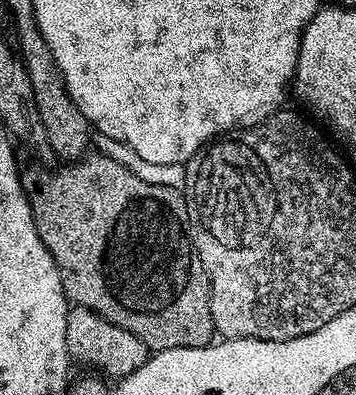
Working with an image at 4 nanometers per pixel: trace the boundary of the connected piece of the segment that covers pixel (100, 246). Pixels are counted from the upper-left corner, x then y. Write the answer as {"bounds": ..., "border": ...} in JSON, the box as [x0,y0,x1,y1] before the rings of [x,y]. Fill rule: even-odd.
{"bounds":[21,151,216,351],"border":[[[97,151],[87,152],[78,158],[63,164],[63,169],[54,174],[50,169],[21,170],[22,189],[26,193],[28,203],[32,207],[32,215],[36,223],[36,231],[40,231],[40,239],[44,239],[44,247],[52,255],[56,267],[60,271],[62,290],[74,305],[88,307],[94,313],[100,314],[108,323],[120,327],[124,331],[132,331],[136,339],[145,343],[151,351],[159,349],[203,349],[215,340],[216,334],[212,323],[212,307],[210,306],[210,276],[207,275],[202,260],[194,250],[194,243],[190,235],[190,219],[185,196],[179,190],[160,187],[156,183],[144,183],[128,167],[116,163],[116,159],[108,159],[103,153]]]}

